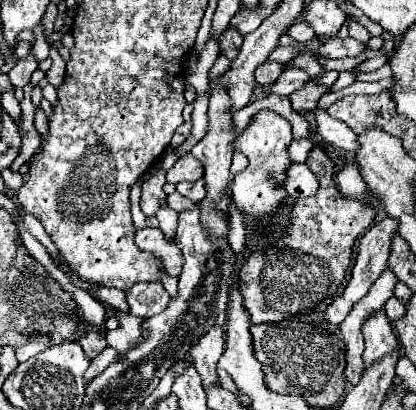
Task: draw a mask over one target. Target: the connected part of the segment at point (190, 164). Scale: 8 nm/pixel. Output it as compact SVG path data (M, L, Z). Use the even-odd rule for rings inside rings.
M189 153L189 155L181 157L181 159L167 171L167 177L165 177L165 179L167 179L167 183L177 185L177 183L181 183L181 181L193 183L193 181L201 179L201 175L203 175L201 163L197 163L197 159Z

